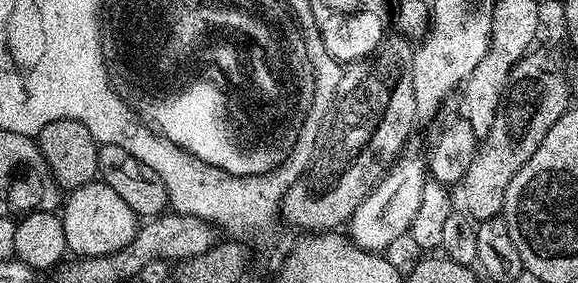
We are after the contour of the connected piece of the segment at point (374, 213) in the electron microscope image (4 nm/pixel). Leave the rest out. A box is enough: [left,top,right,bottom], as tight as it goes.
[348,156,428,252]

